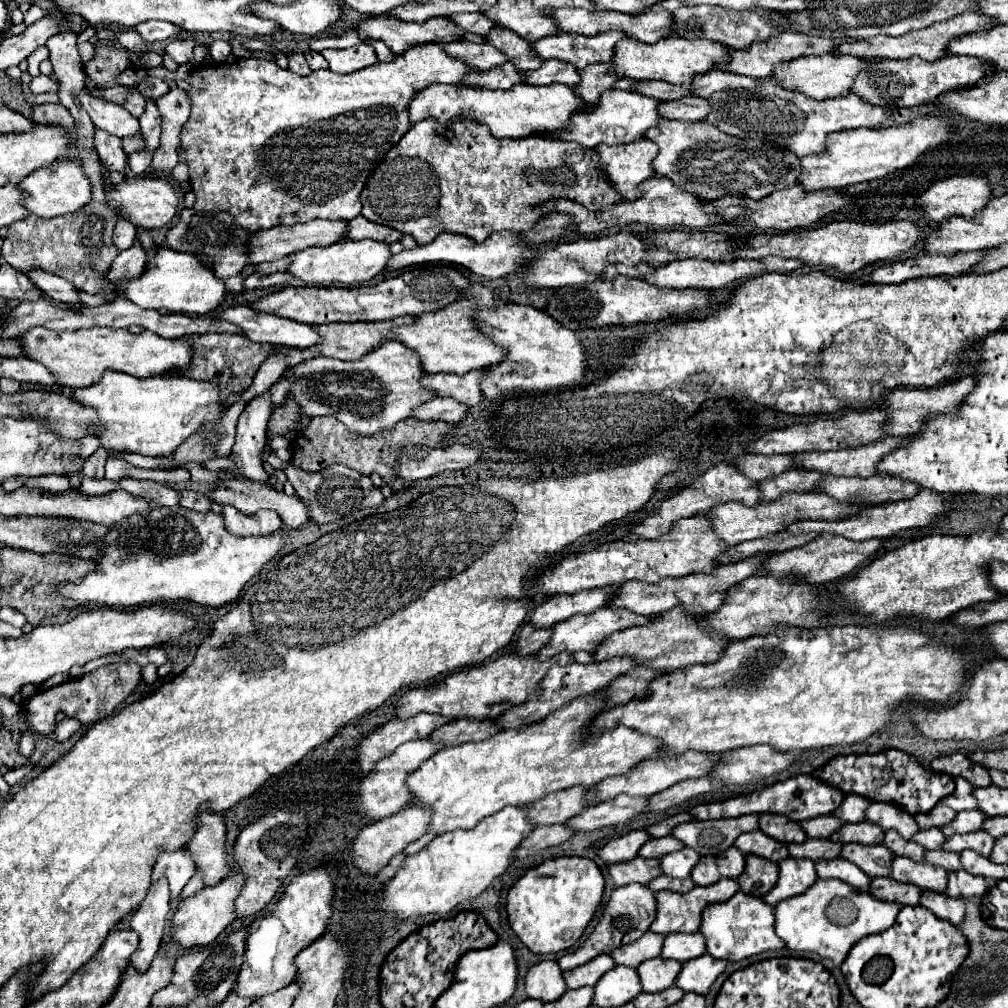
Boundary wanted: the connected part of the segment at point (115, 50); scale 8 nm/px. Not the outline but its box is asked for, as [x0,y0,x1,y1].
[84,40,132,88]

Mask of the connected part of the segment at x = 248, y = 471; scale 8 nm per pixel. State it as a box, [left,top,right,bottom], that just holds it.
[230,392,272,482]

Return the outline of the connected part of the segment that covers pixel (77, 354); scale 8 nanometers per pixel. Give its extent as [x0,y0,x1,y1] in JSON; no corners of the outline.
[22,328,192,388]

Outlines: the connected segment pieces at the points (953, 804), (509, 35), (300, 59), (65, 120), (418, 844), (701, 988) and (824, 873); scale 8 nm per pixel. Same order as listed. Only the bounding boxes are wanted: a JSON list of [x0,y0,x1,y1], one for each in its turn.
[[942,778,976,812],[486,28,542,70],[288,54,312,76],[32,104,76,142],[404,832,436,856],[676,954,726,994],[816,858,870,890]]

